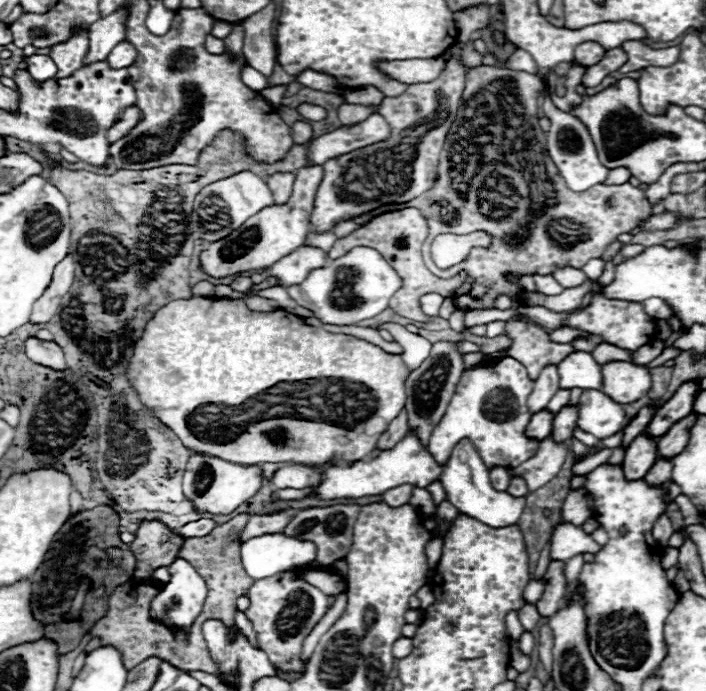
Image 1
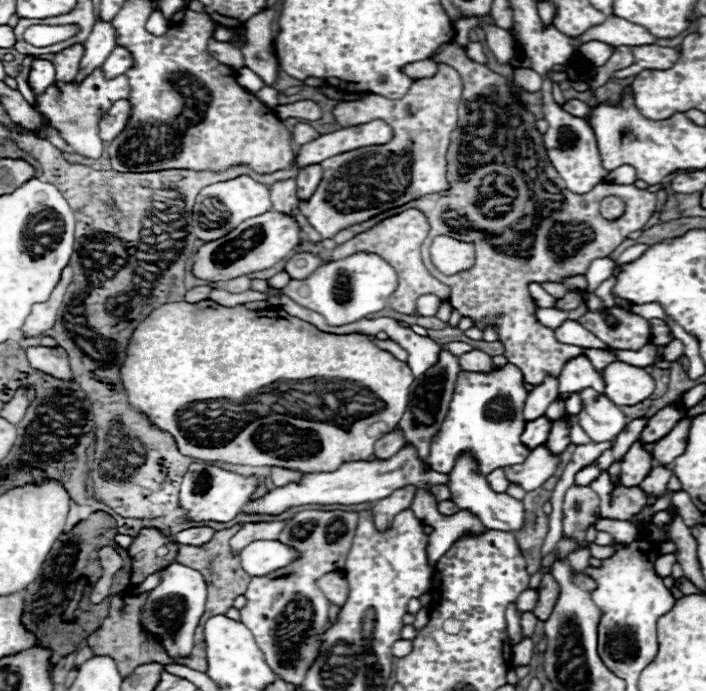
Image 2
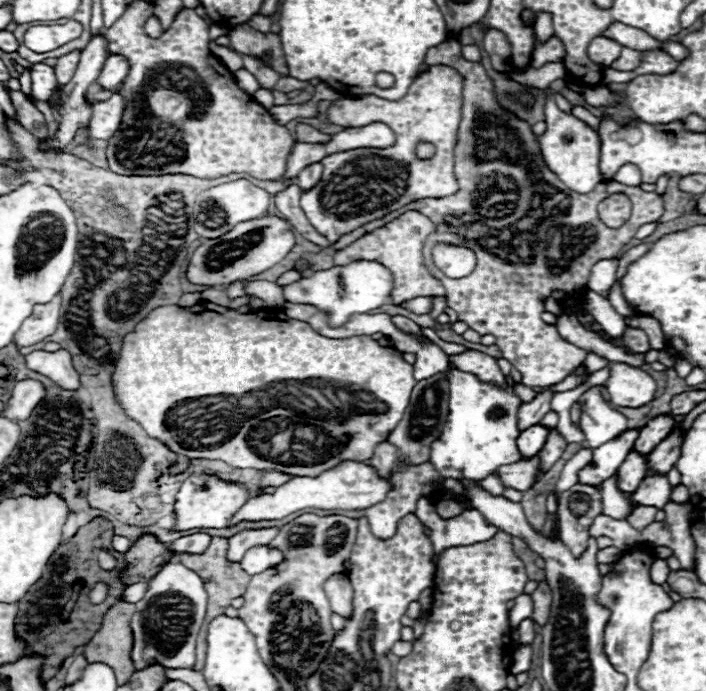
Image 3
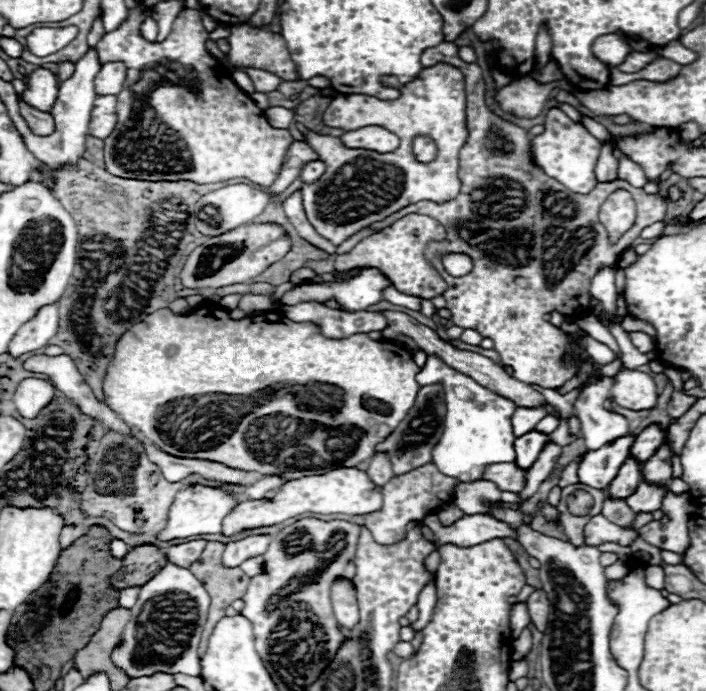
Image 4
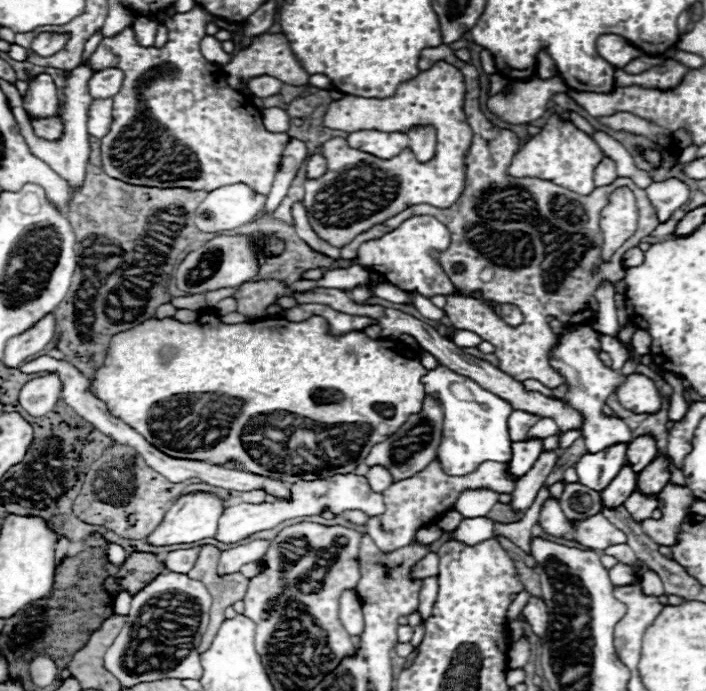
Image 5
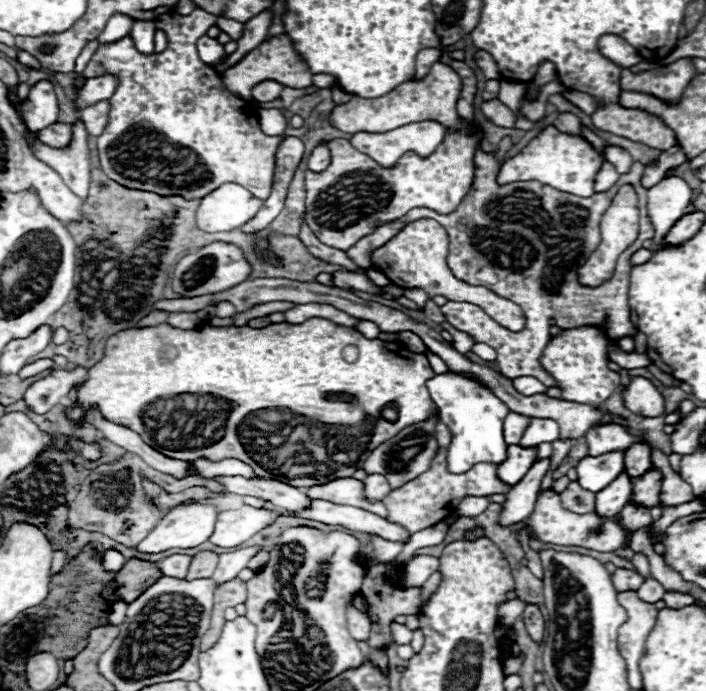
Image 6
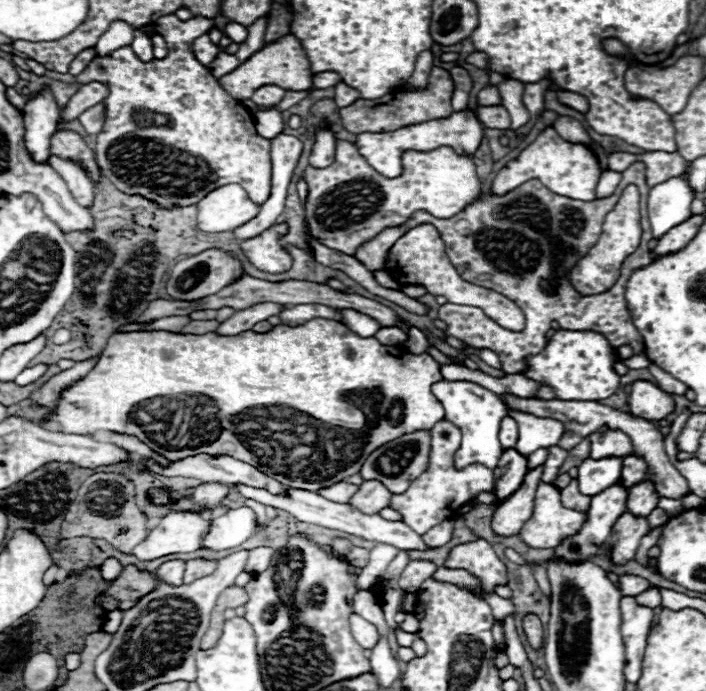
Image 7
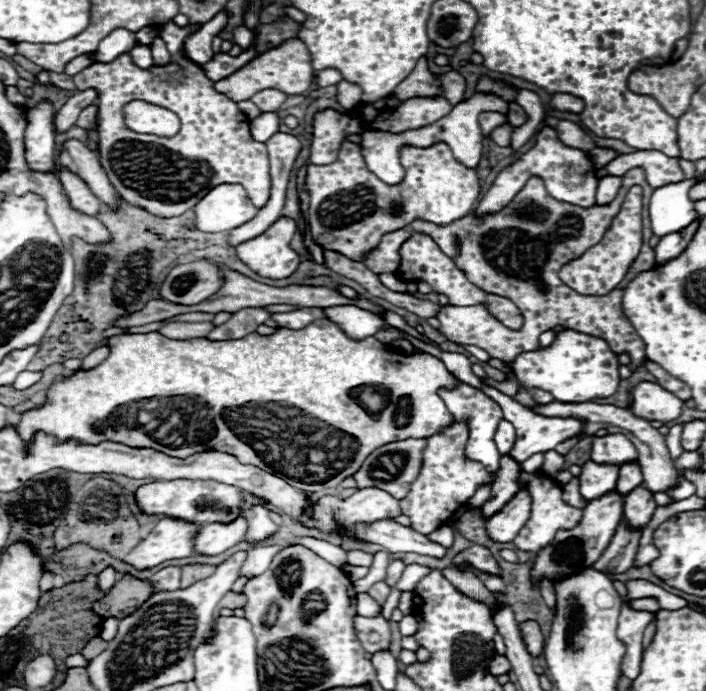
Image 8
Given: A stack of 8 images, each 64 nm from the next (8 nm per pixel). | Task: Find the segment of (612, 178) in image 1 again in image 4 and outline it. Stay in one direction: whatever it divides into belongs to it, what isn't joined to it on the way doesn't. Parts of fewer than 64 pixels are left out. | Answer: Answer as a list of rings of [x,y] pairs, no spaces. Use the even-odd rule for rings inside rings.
[[[616,150],[614,156],[618,158],[618,178],[630,182],[630,184],[636,186],[636,188],[644,188],[644,184],[648,182],[646,176],[644,176],[644,170],[642,170],[636,162],[632,162],[632,160],[630,160],[624,152],[620,152],[620,150]]]

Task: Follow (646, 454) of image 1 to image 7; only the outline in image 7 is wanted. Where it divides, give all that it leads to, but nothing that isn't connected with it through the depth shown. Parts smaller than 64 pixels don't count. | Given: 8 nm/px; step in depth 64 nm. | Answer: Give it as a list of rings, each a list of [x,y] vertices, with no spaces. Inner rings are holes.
[[[618,482],[618,486],[610,486],[608,490],[604,490],[604,494],[596,494],[596,498],[590,500],[590,508],[586,510],[588,518],[582,524],[580,532],[570,538],[564,538],[562,544],[558,544],[554,548],[554,556],[562,558],[566,562],[586,562],[586,560],[592,560],[596,554],[600,554],[600,546],[612,534],[616,520],[620,518],[620,514],[626,512],[626,498],[628,498],[628,492],[624,490],[624,486],[620,482]]]

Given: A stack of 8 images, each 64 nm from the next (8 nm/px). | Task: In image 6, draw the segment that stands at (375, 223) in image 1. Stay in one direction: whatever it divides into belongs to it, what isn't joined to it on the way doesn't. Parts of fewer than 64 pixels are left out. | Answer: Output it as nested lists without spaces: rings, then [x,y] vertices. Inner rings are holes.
[[[428,218],[416,220],[408,224],[404,230],[400,230],[398,236],[394,236],[386,246],[374,252],[374,268],[382,270],[396,286],[402,288],[422,288],[430,298],[434,296],[444,296],[454,302],[470,302],[480,306],[488,316],[496,318],[500,326],[506,326],[512,332],[518,332],[524,328],[524,314],[518,304],[500,298],[488,288],[482,286],[470,286],[462,280],[458,280],[452,270],[448,268],[446,262],[446,252],[448,252],[448,234],[438,222],[432,222]]]

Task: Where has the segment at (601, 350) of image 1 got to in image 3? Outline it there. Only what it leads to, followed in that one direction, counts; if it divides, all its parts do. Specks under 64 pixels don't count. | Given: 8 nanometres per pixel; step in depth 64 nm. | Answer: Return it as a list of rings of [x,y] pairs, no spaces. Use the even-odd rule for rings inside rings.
[[[592,352],[586,354],[586,360],[584,360],[586,372],[596,372],[596,370],[602,370],[604,366],[608,366],[608,360],[604,360],[604,358],[600,358],[600,356],[592,354]]]

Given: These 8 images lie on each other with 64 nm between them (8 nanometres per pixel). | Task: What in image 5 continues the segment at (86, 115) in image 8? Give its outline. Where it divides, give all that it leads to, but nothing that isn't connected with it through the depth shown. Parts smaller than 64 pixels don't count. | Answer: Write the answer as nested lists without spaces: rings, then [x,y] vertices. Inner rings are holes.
[[[112,98],[94,100],[88,108],[88,134],[102,138],[108,134],[112,124]]]

